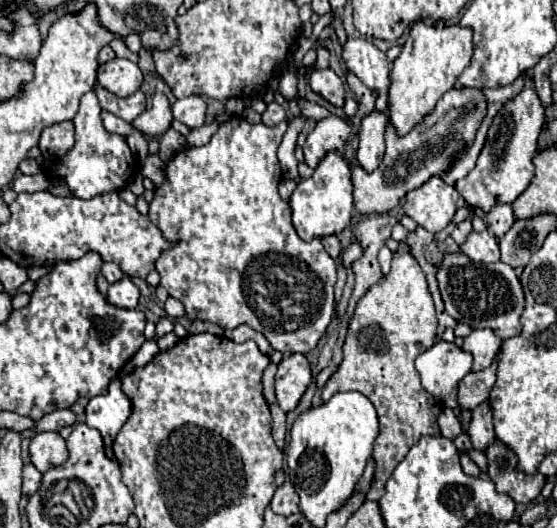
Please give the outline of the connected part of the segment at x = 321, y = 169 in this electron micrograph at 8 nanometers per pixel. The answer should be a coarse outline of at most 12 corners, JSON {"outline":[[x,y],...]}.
{"outline":[[328,152],[292,198],[304,240],[340,234],[352,218],[350,168]]}

